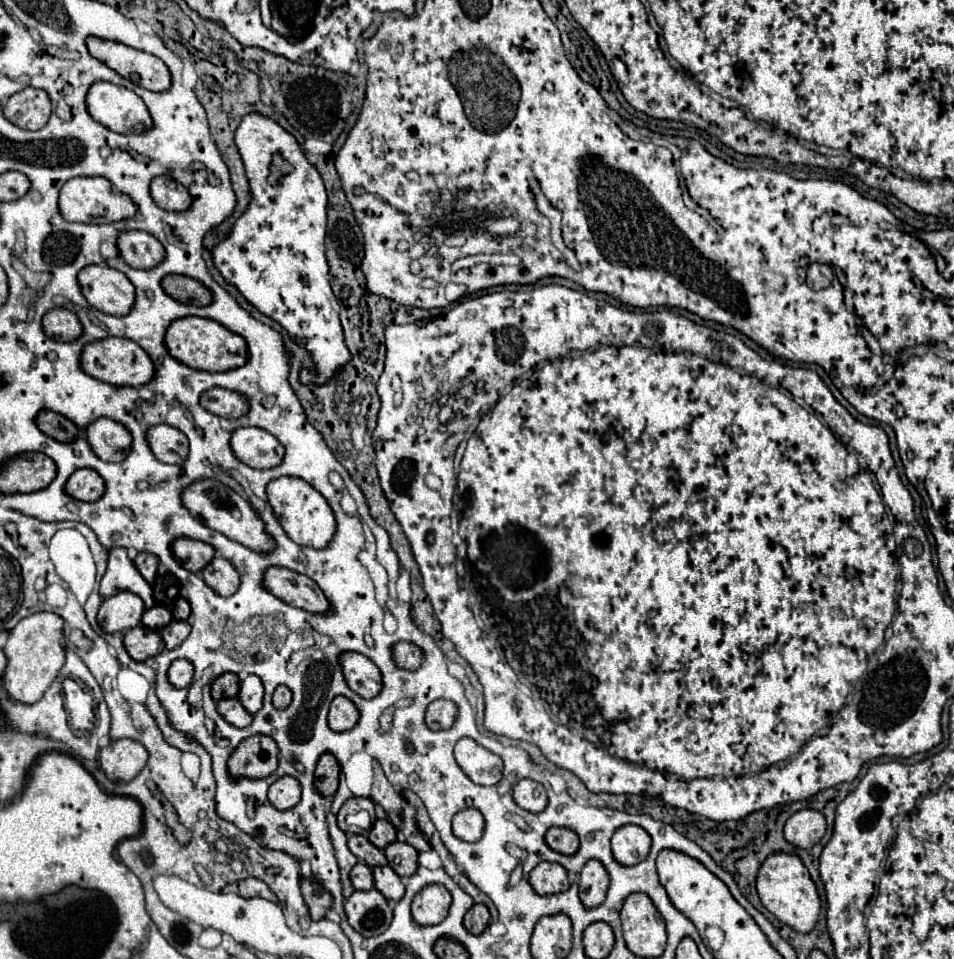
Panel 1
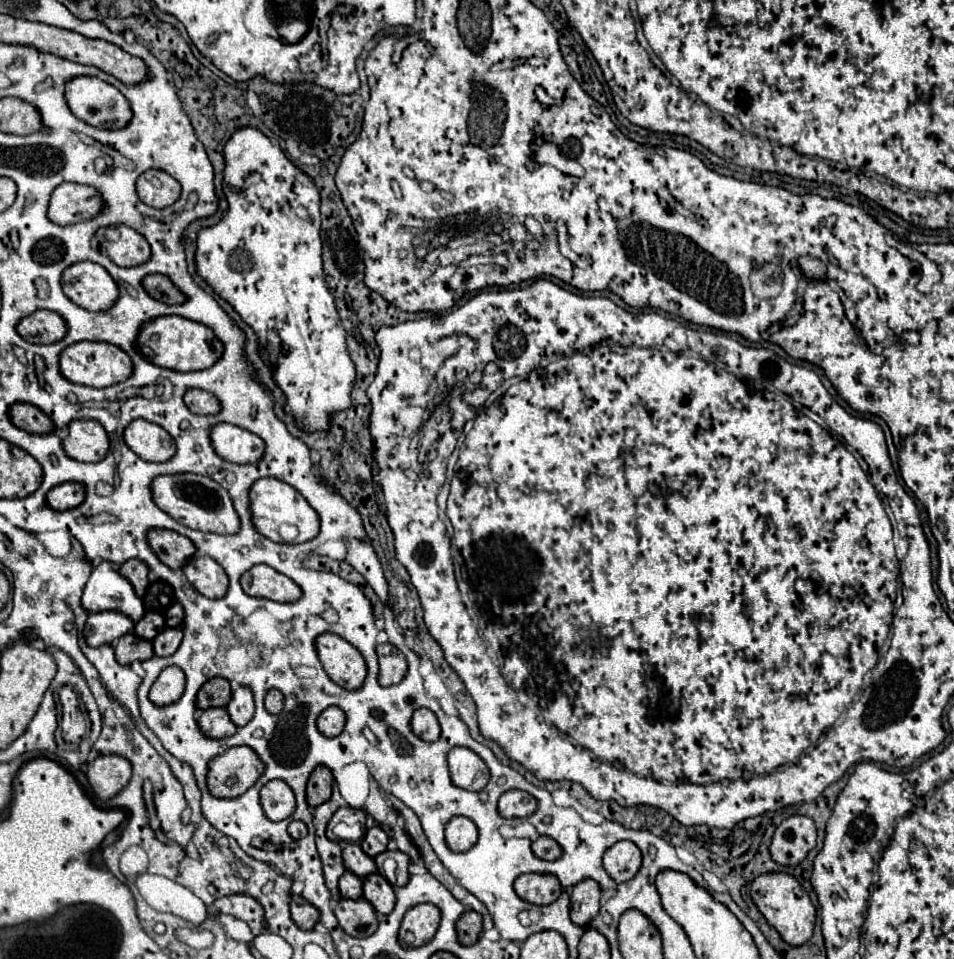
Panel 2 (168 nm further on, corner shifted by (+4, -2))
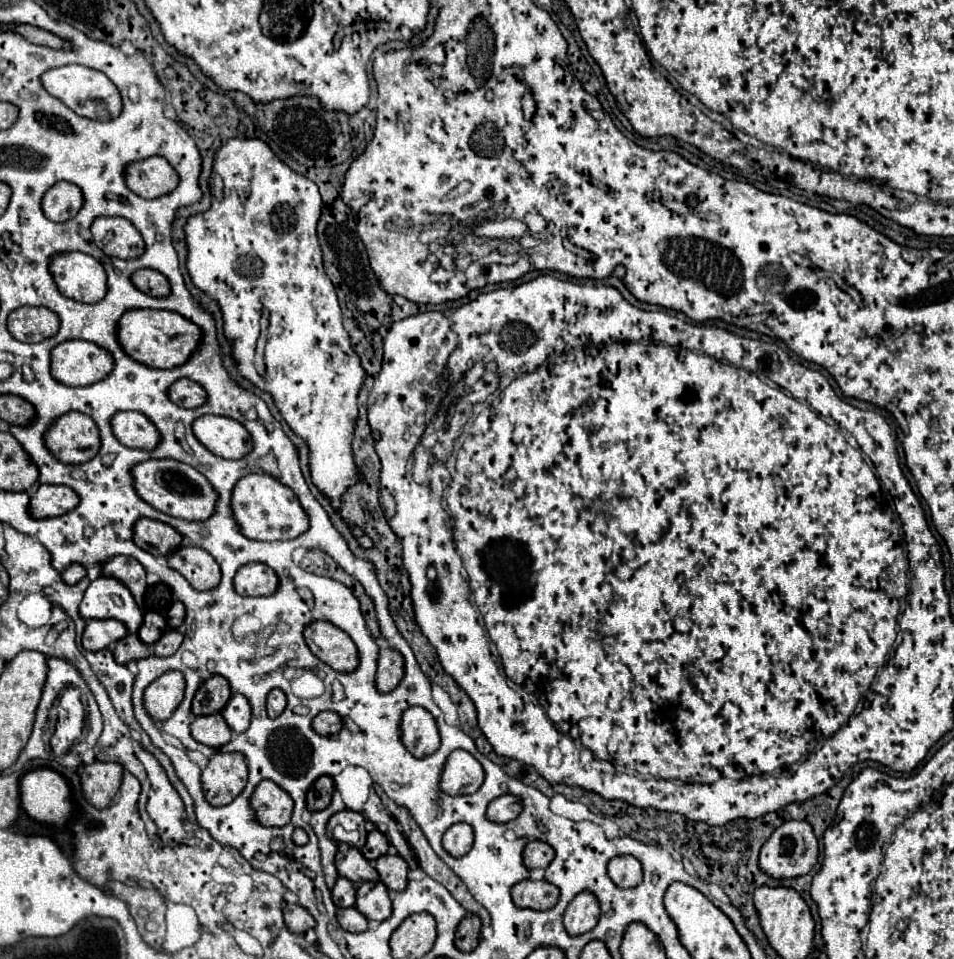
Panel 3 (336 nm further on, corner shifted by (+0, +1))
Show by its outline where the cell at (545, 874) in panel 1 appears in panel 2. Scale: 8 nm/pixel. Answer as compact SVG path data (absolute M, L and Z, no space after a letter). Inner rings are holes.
M523 874L515 880L513 888L521 900L537 906L553 904L563 892L559 880L549 874Z

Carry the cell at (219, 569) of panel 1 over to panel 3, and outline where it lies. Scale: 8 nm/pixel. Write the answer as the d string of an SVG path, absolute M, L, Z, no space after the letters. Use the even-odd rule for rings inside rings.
M179 547L169 555L169 565L179 571L197 591L209 591L221 583L221 569L217 561L201 547Z

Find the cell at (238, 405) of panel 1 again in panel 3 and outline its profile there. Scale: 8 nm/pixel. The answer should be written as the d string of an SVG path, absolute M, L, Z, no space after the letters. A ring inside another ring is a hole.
M179 379L173 383L173 387L169 387L169 397L173 403L181 405L181 407L201 407L207 401L207 393L205 389L191 381L191 379Z

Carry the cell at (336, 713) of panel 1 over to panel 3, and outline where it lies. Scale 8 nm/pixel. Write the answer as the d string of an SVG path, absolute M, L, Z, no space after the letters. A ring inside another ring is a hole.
M323 711L313 719L313 729L319 735L335 735L337 731L341 731L341 727L341 717L335 711Z

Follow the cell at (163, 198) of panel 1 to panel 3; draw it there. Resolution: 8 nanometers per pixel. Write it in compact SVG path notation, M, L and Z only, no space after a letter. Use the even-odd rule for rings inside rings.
M149 157L127 167L127 187L145 199L157 199L179 185L177 171L163 157Z

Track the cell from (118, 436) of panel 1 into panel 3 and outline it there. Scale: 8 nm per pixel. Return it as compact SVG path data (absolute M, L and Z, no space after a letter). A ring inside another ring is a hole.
M65 413L45 433L45 445L61 461L69 465L93 459L101 449L99 429L85 413Z

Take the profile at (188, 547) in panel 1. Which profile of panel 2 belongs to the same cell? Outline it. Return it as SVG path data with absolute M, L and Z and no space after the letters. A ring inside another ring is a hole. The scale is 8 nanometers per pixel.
M151 528L147 532L147 542L155 556L169 568L177 570L181 568L187 558L195 554L195 546L187 536L181 536L173 530L163 530L163 528Z

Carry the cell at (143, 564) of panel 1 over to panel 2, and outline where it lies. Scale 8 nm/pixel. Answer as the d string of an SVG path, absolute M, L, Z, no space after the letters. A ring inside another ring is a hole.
M127 560L125 564L119 566L119 574L125 576L131 582L131 586L135 588L137 596L145 594L145 588L149 584L147 582L147 572L149 572L149 568L141 560Z

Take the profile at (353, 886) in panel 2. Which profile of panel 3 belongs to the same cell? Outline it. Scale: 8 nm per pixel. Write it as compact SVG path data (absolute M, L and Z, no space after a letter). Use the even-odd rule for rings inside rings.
M339 877L333 887L333 901L337 907L353 907L355 905L355 887L349 879Z

